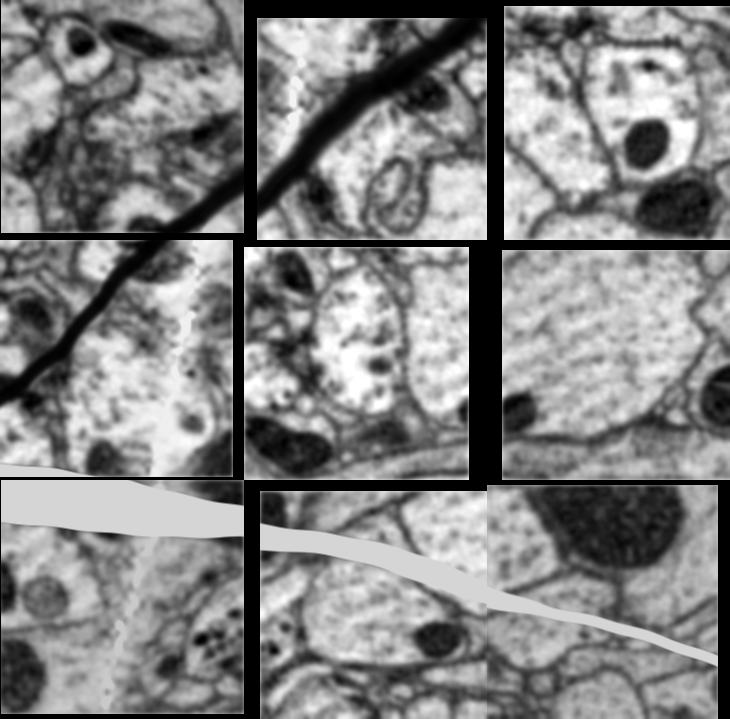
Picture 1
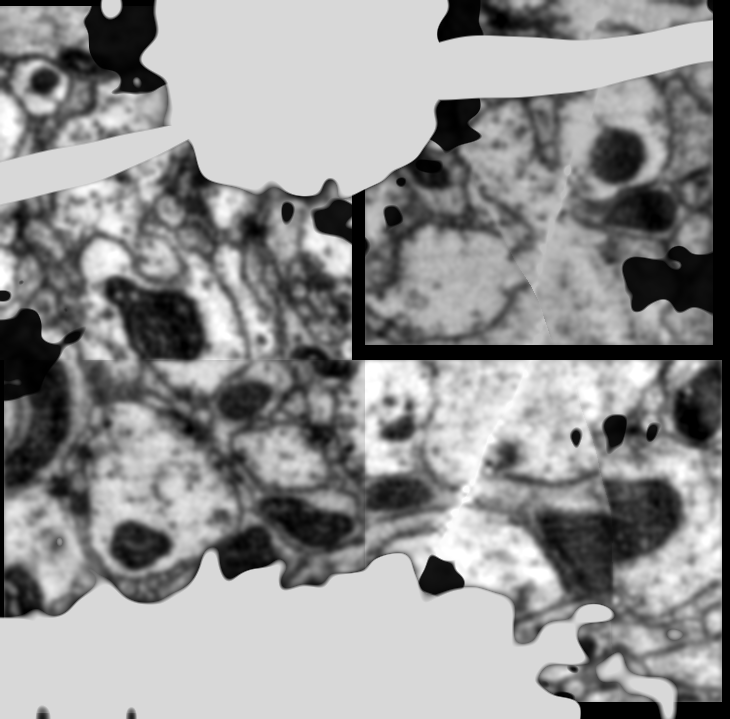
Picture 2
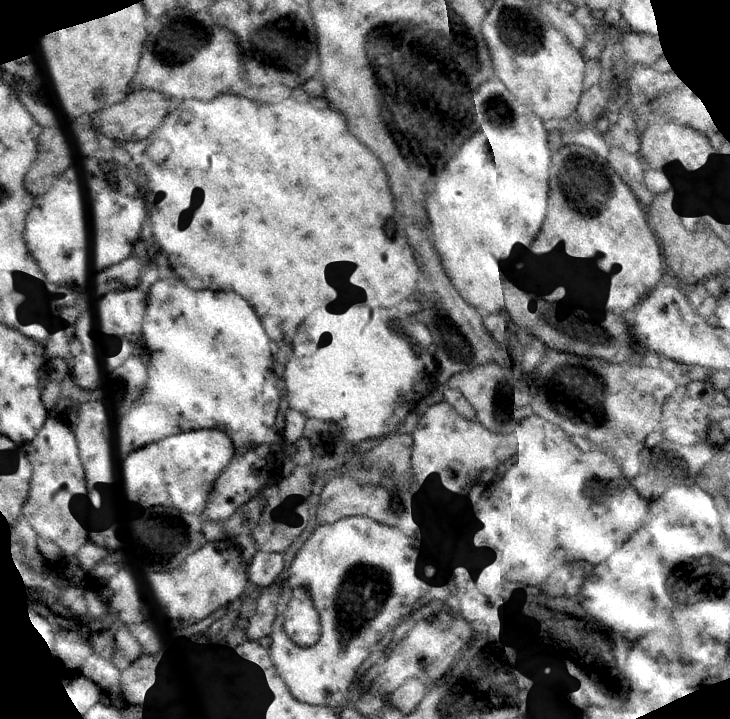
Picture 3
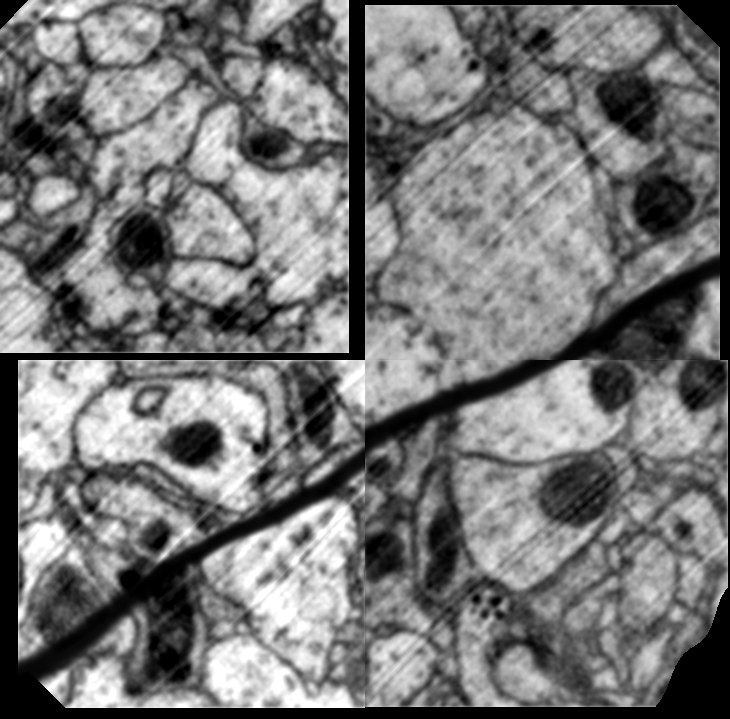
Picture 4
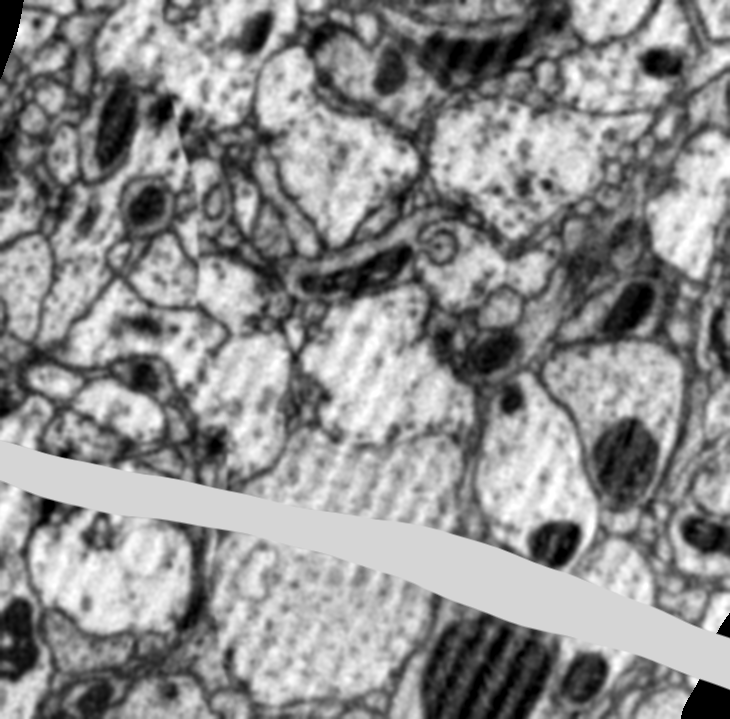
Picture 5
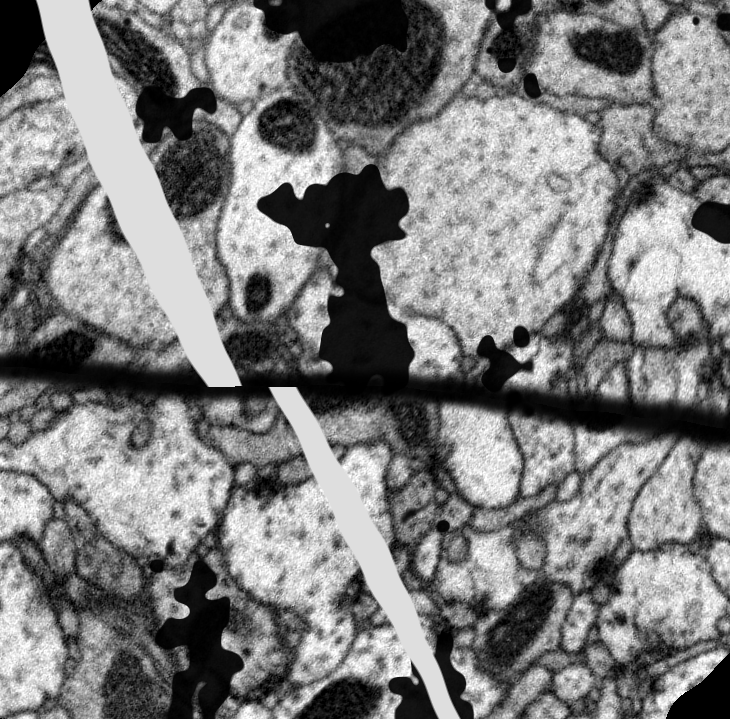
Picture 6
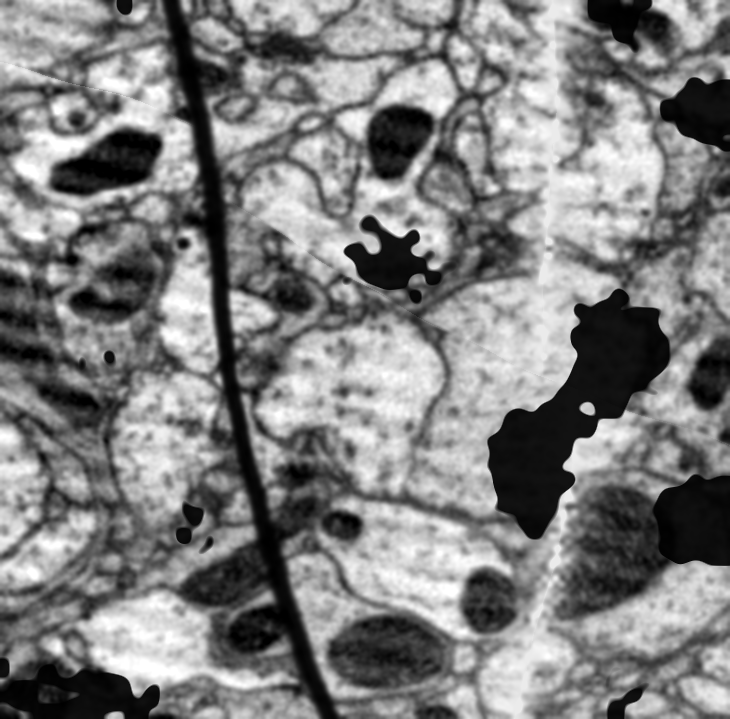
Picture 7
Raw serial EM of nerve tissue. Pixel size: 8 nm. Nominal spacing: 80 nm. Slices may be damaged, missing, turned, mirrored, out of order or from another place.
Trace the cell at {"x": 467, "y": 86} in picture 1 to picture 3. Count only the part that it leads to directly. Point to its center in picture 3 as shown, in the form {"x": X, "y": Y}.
{"x": 87, "y": 371}

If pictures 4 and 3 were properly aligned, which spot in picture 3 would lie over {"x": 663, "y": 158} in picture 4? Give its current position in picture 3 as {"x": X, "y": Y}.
{"x": 246, "y": 25}

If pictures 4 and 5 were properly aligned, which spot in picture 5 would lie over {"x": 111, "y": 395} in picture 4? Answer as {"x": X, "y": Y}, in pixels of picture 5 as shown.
{"x": 261, "y": 107}

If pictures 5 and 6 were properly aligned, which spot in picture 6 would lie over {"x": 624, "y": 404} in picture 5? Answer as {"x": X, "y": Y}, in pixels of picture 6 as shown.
{"x": 125, "y": 251}

